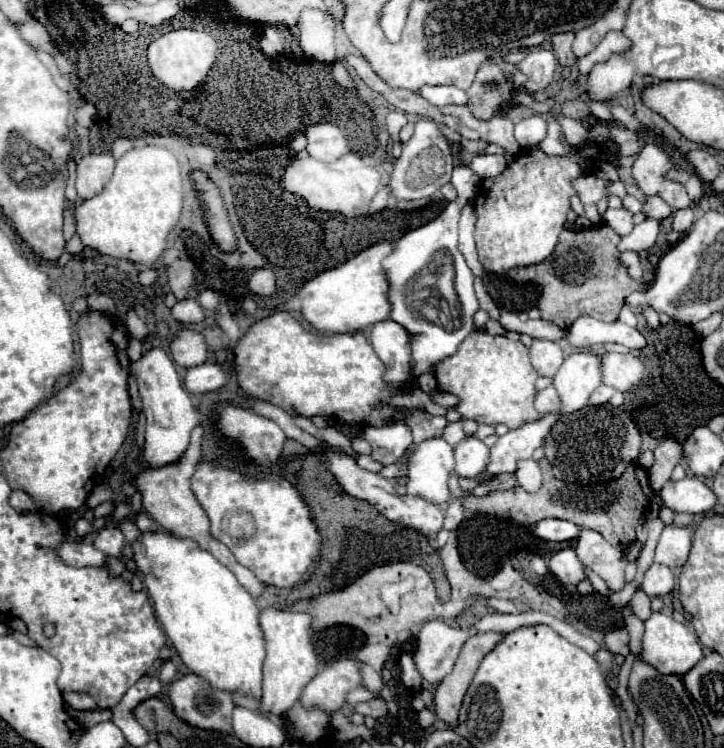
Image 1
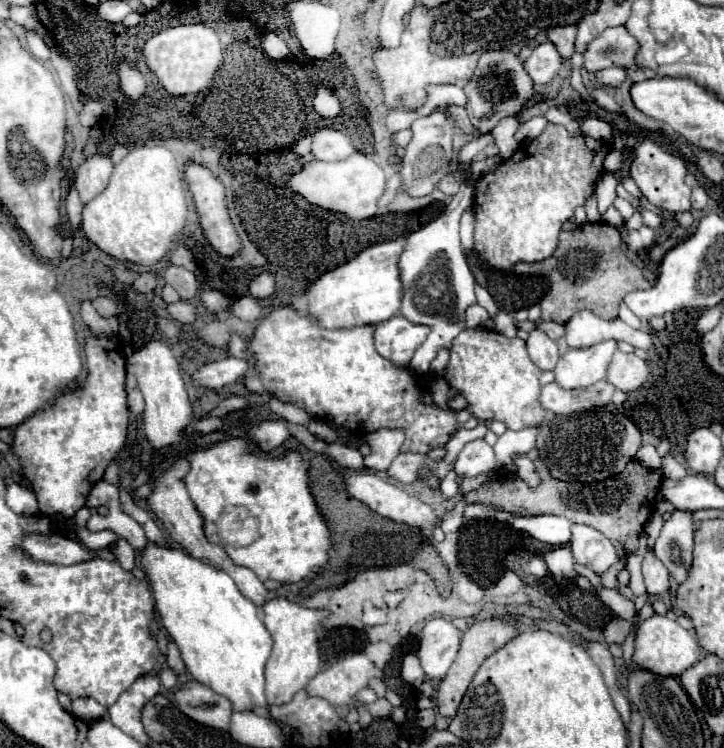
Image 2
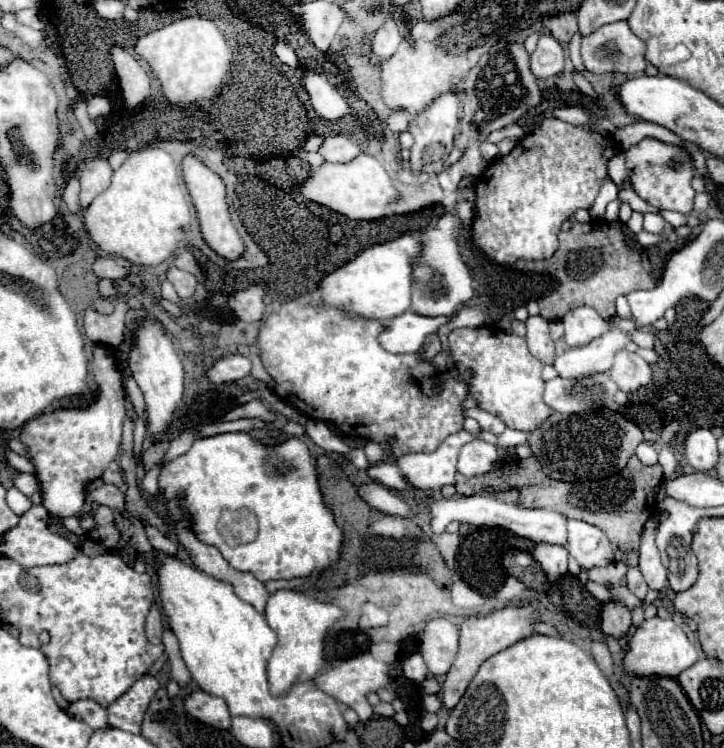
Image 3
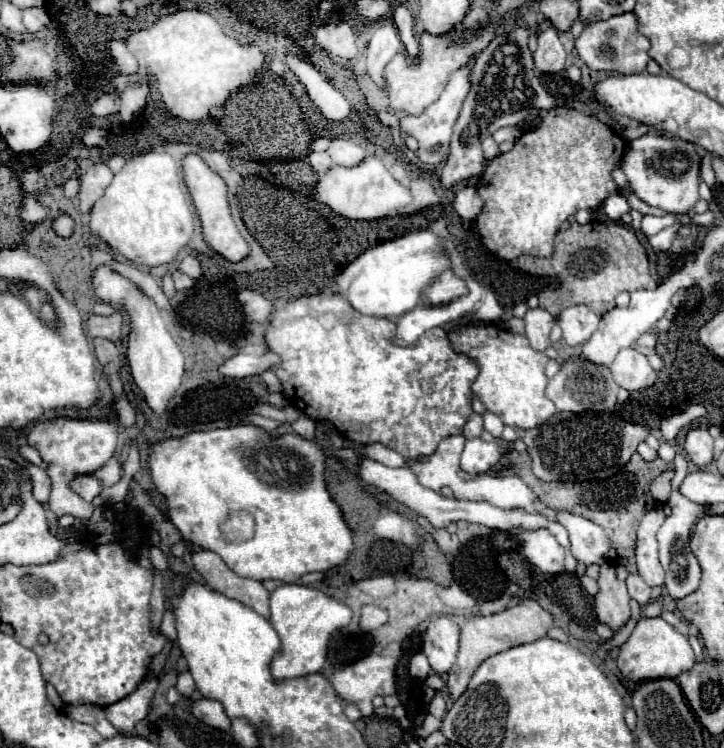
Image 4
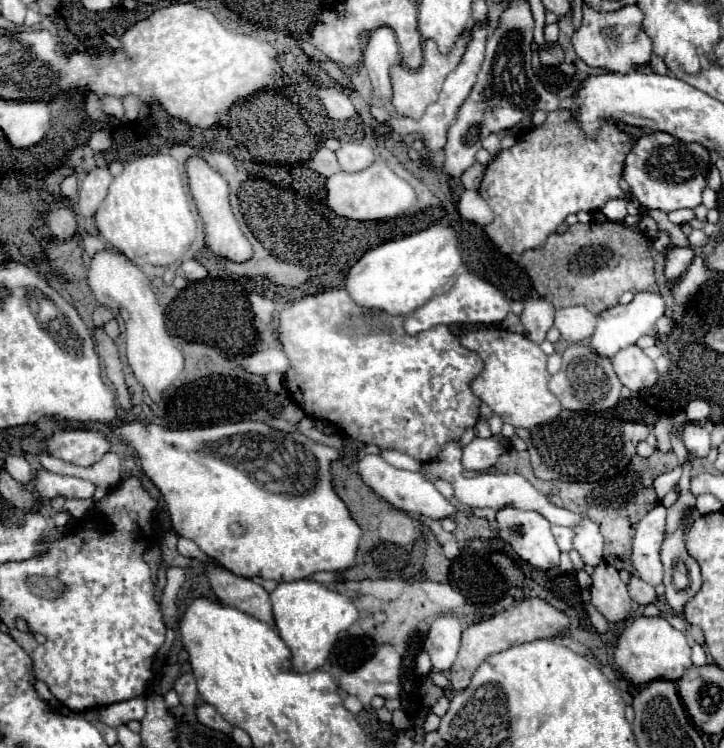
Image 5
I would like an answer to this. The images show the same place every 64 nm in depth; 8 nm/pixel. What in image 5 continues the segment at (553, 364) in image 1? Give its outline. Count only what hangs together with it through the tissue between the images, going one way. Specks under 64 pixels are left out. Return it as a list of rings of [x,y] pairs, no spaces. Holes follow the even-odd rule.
[[[536,296],[528,298],[524,302],[524,310],[520,314],[520,320],[526,328],[526,336],[532,342],[542,342],[546,338],[546,332],[552,328],[554,322],[554,306],[548,298]]]

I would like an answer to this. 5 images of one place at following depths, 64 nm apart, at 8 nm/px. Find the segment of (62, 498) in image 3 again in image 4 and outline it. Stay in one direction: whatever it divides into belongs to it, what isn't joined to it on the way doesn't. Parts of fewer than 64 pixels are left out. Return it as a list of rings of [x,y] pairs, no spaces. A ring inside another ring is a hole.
[[[58,418],[52,422],[38,422],[32,432],[28,434],[30,446],[34,446],[42,458],[50,464],[48,476],[52,478],[52,492],[48,506],[56,516],[72,514],[80,520],[90,520],[94,512],[94,504],[84,502],[76,492],[70,490],[70,480],[80,474],[90,474],[98,470],[108,458],[112,458],[116,450],[116,436],[118,436],[118,420],[72,420],[72,418]]]

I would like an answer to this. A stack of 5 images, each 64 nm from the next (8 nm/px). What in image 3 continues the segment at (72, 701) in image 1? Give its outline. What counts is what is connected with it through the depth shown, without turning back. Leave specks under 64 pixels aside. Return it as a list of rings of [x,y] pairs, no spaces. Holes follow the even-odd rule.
[[[78,700],[72,702],[66,710],[72,718],[86,722],[94,730],[104,730],[108,728],[108,718],[106,718],[106,708],[96,704],[94,700]]]

